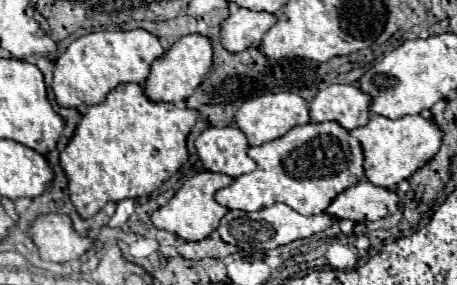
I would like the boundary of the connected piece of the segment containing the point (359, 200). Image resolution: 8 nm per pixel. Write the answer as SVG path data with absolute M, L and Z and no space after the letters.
M366 180L348 188L332 200L328 212L336 220L352 220L352 222L372 222L380 220L388 214L394 214L398 208L398 196L388 190L374 186Z

